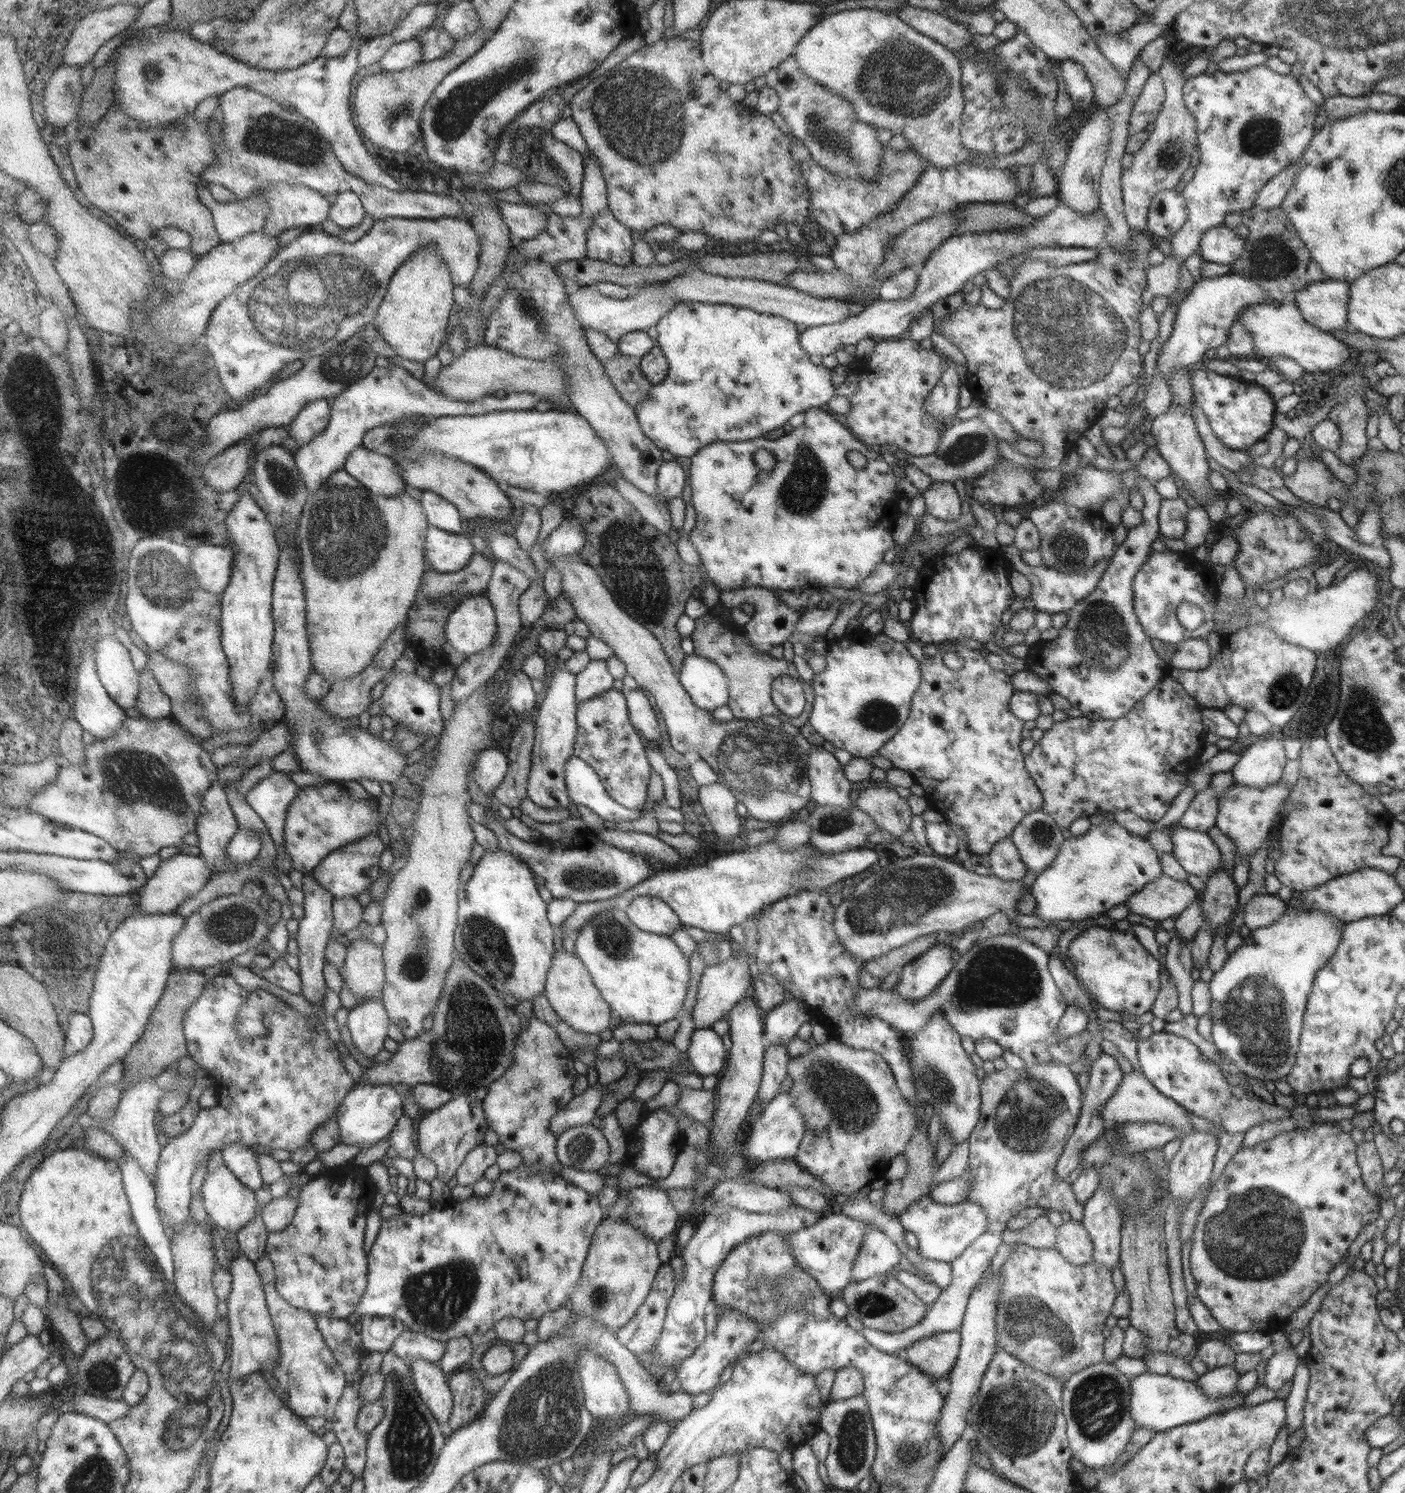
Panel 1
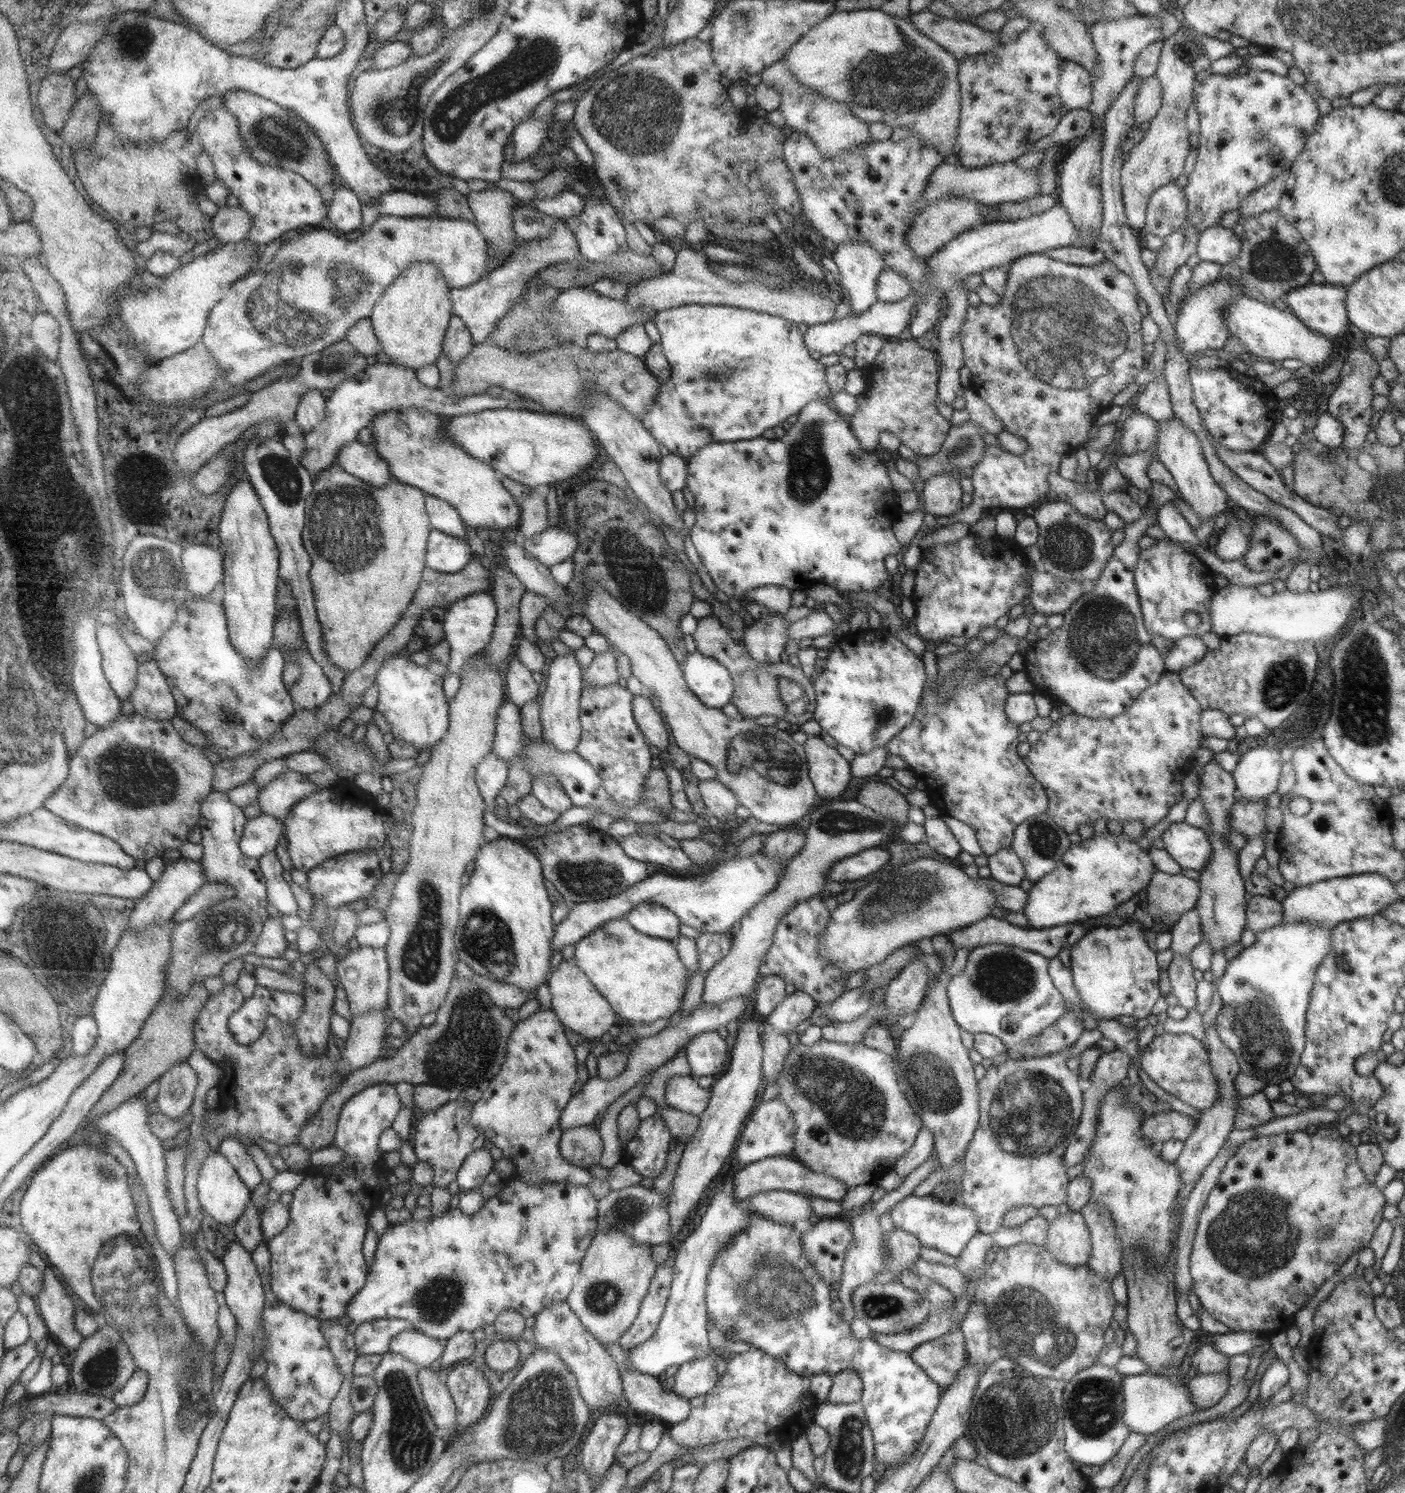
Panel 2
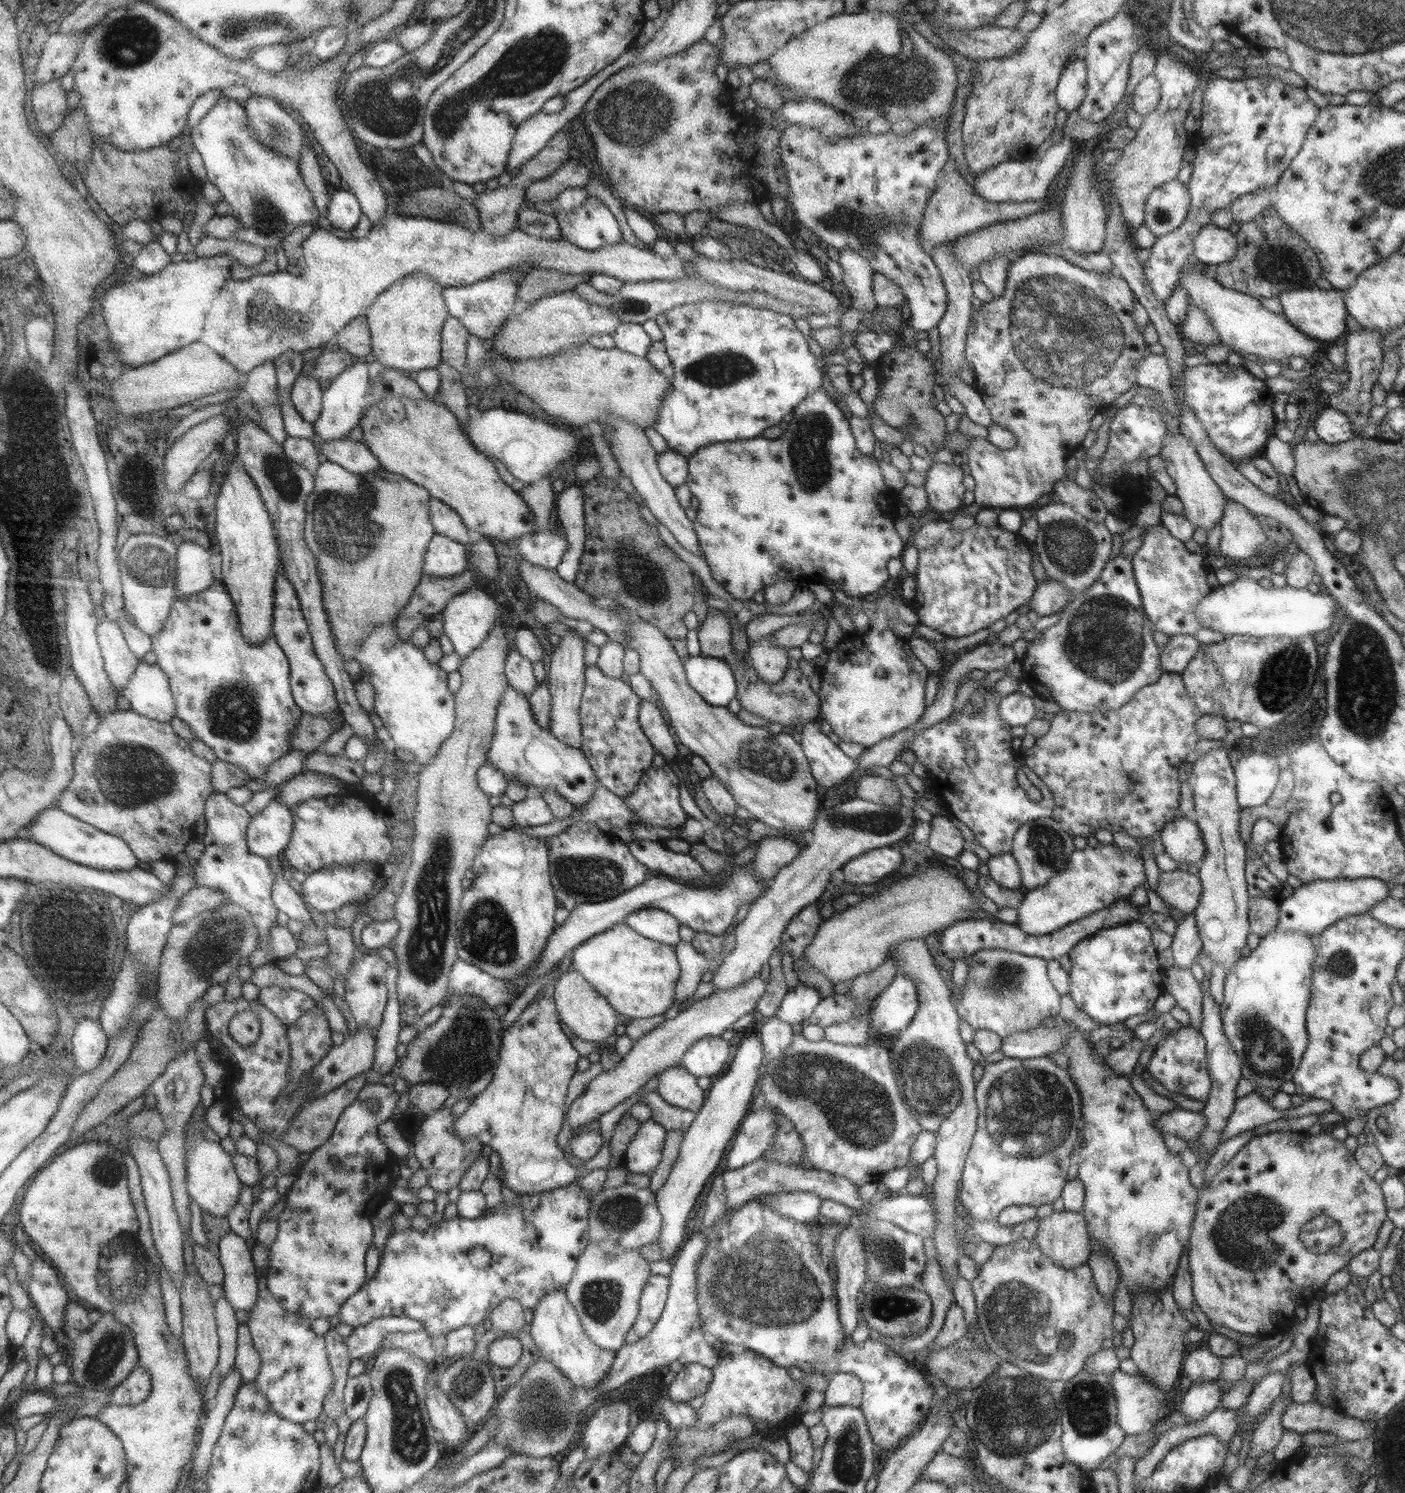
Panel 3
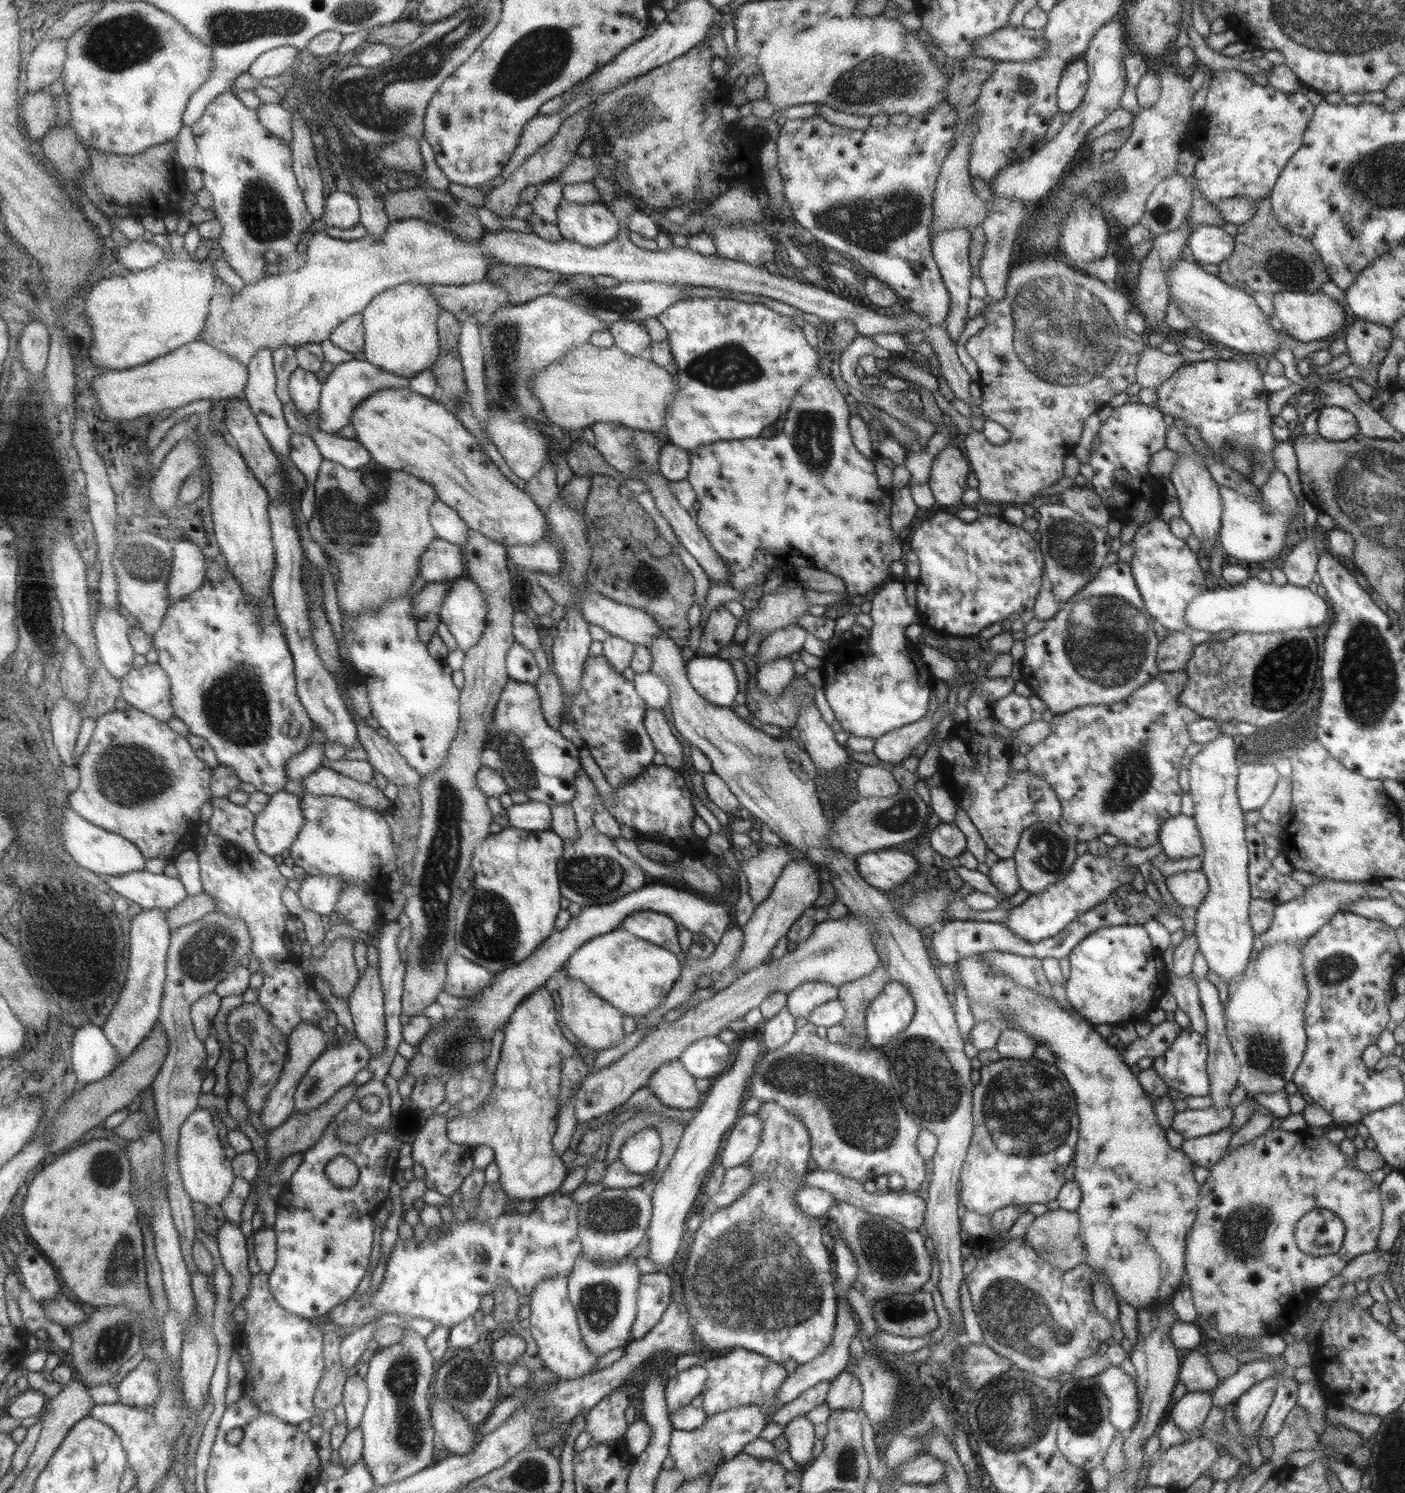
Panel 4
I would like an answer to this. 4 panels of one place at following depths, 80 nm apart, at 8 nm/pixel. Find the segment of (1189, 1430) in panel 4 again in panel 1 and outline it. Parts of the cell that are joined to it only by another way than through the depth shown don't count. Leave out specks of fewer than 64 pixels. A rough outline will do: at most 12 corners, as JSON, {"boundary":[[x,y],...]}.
{"boundary":[[1231,1364],[1195,1381],[1209,1400],[1234,1392],[1240,1375]]}

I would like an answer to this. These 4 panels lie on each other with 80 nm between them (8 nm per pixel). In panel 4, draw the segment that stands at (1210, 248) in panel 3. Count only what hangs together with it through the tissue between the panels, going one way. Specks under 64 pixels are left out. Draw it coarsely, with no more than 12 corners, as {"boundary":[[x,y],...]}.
{"boundary":[[1200,223],[1188,234],[1197,263],[1231,256],[1234,238],[1221,226]]}

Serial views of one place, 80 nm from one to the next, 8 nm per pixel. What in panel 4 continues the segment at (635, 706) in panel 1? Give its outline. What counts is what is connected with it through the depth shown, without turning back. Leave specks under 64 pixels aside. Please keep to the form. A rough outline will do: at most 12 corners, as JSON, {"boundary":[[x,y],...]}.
{"boundary":[[647,707],[643,726],[664,764],[682,765],[681,744],[661,710]]}

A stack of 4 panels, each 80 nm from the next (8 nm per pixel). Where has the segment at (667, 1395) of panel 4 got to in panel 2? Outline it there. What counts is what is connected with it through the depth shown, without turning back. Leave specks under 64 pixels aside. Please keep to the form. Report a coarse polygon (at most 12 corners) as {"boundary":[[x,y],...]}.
{"boundary":[[711,1356],[678,1365],[672,1391],[686,1399],[709,1392],[719,1377]]}

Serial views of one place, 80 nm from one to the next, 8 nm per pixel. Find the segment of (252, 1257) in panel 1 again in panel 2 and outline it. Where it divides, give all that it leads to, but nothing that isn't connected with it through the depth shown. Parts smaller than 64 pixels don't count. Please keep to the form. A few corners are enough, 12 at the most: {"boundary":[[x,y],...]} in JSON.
{"boundary":[[248,1198],[232,1227],[249,1253],[264,1242],[260,1212]]}

